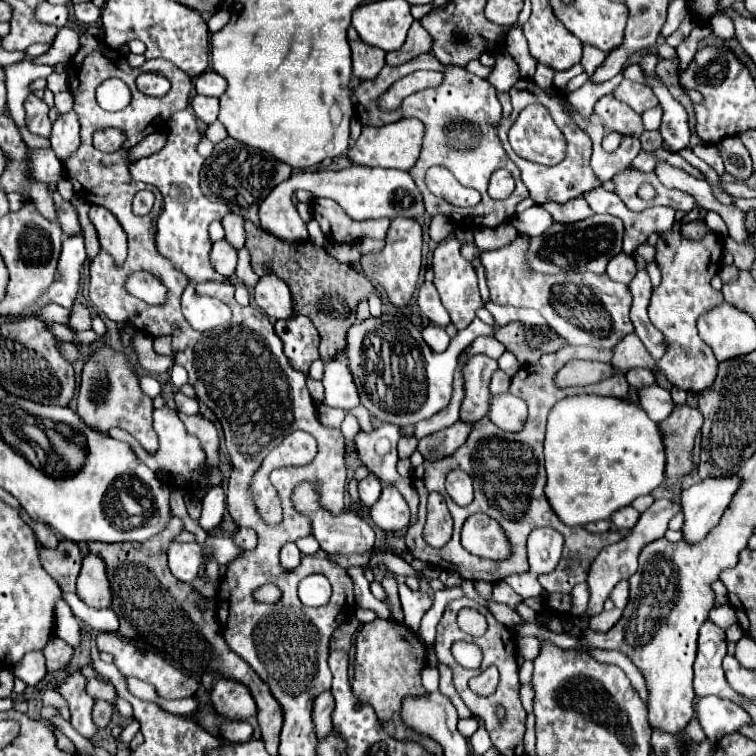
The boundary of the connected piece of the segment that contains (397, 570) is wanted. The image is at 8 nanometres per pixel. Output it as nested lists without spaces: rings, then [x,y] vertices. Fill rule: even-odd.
[[[377,553],[370,559],[370,563],[368,563],[368,566],[370,569],[372,569],[374,566],[385,562],[386,567],[390,572],[397,576],[419,576],[419,572],[412,568],[412,566],[406,561],[404,561],[402,558],[390,554],[390,553]]]

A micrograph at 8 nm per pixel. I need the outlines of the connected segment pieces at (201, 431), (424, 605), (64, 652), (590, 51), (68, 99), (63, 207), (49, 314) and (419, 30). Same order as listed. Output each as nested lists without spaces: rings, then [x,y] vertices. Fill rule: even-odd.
[[[180,413],[180,419],[182,423],[186,425],[186,431],[196,435],[206,451],[206,461],[210,467],[218,467],[218,445],[220,445],[220,439],[218,439],[218,431],[214,427],[214,423],[210,423],[208,419],[204,419],[202,415],[184,415]]]
[[[402,583],[400,585],[400,603],[402,603],[402,609],[404,609],[404,623],[412,631],[418,631],[420,619],[432,607],[432,597],[424,591],[412,591]]]
[[[52,637],[50,643],[44,647],[44,655],[46,655],[46,667],[48,671],[58,671],[62,667],[66,667],[72,659],[74,649],[60,637]]]
[[[584,43],[584,57],[582,57],[582,67],[588,75],[594,73],[594,67],[598,67],[598,63],[602,63],[606,59],[606,55],[602,51],[598,51],[598,47],[594,45],[586,45]]]
[[[70,91],[56,93],[56,109],[58,109],[60,113],[68,113],[68,111],[72,111],[72,105],[74,105],[74,99],[72,99]]]
[[[56,191],[52,197],[54,197],[56,209],[58,209],[58,221],[60,221],[62,231],[64,231],[66,235],[78,235],[82,229],[80,229],[78,213],[76,213],[76,209],[72,207],[72,203],[66,201],[66,199],[62,199],[58,191]]]
[[[48,305],[48,307],[44,307],[38,313],[38,317],[44,323],[50,323],[50,321],[54,321],[54,323],[66,323],[68,321],[68,311],[62,309],[62,307],[58,307],[58,305]]]
[[[414,21],[408,31],[406,43],[397,51],[386,53],[385,62],[386,65],[402,65],[402,63],[406,63],[422,53],[430,53],[430,51],[432,51],[432,41],[430,41],[428,31],[420,25],[420,21]]]

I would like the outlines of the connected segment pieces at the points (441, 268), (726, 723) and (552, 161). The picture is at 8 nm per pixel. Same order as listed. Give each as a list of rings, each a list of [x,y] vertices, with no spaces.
[[[448,237],[446,241],[442,241],[434,251],[432,269],[434,269],[434,285],[440,293],[440,301],[446,307],[446,311],[450,313],[454,327],[466,329],[472,323],[476,309],[480,309],[484,303],[480,299],[476,271],[474,271],[472,263],[460,255],[460,247],[462,247],[462,241],[458,241],[456,237]]]
[[[714,695],[698,699],[696,717],[712,743],[718,743],[728,733],[736,733],[744,723],[752,725],[750,715],[742,711],[742,707]]]
[[[538,103],[526,107],[518,115],[508,133],[508,139],[520,157],[534,163],[556,165],[564,159],[564,135],[558,131],[558,127],[554,127],[546,107]]]

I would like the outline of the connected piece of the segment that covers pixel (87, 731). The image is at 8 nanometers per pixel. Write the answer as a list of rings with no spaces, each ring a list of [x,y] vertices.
[[[80,673],[70,675],[64,683],[55,688],[67,701],[70,713],[72,713],[72,727],[84,735],[94,737],[98,733],[94,721],[92,721],[92,705],[94,699],[84,689],[84,677]]]

